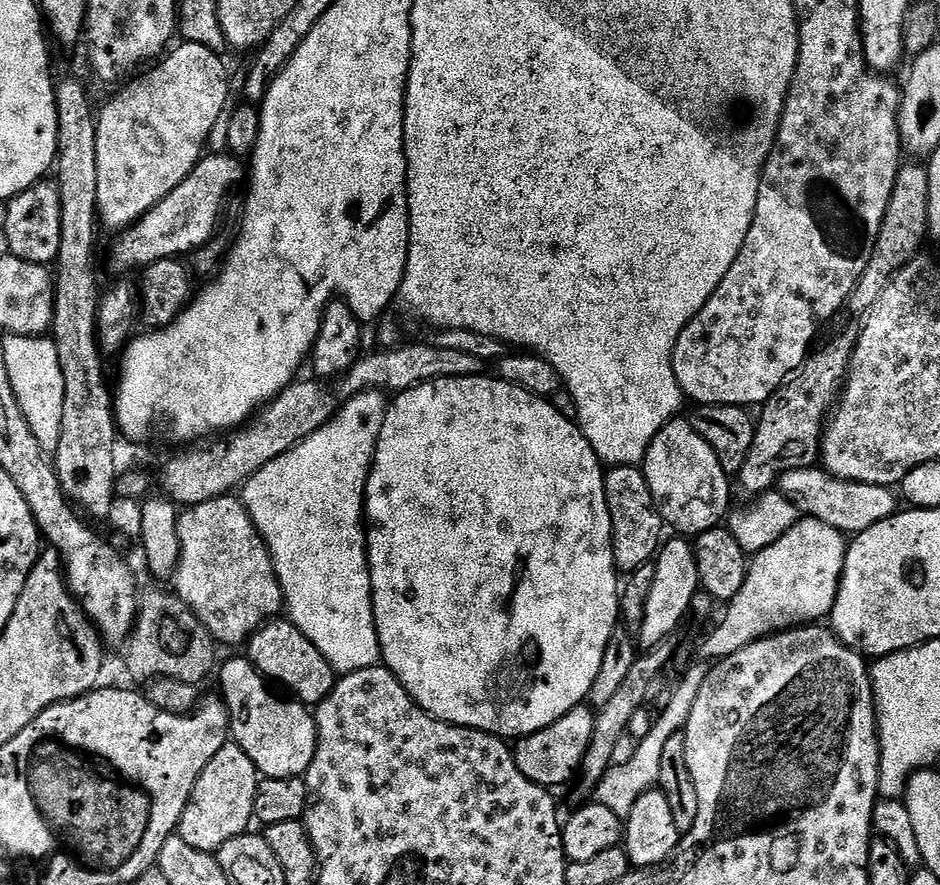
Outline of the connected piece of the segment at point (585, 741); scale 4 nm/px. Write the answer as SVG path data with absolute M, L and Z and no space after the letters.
M582 703L574 710L570 710L570 714L558 718L558 722L529 736L519 737L514 744L518 770L522 770L522 774L526 774L530 782L540 784L549 790L556 790L559 784L566 783L572 775L575 777L580 771L587 747L590 746L596 715L597 713L587 703Z

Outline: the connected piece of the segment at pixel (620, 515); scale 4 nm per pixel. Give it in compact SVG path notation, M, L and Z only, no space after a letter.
M636 466L609 467L604 473L604 489L612 519L612 553L617 569L627 574L638 570L638 566L653 563L660 550L666 525L650 494L643 471Z

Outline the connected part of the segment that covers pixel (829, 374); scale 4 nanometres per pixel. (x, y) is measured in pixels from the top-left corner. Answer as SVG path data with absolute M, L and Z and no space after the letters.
M844 332L836 336L824 349L813 351L801 366L799 372L784 381L774 395L765 400L758 412L754 446L750 446L750 454L746 454L746 462L738 473L740 484L752 494L761 494L777 487L780 476L795 468L810 468L817 463L820 455L820 442L824 439L826 421L837 403L843 389L844 381L848 379L848 368L852 364L852 351L856 348L857 333Z

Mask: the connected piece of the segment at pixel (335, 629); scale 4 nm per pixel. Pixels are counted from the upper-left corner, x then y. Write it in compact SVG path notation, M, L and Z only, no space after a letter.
M369 390L360 392L354 398L350 398L345 404L340 405L339 412L332 417L328 423L321 426L310 438L306 438L296 448L286 450L278 458L266 462L262 470L258 470L245 480L242 485L242 499L258 534L264 539L264 545L270 550L272 555L272 569L276 571L276 577L280 583L280 589L284 595L284 608L286 609L287 619L291 620L314 646L318 646L322 658L330 662L330 666L337 674L347 674L366 670L367 668L377 667L381 663L380 643L376 633L376 623L374 622L374 610L372 609L372 583L368 573L368 546L366 543L366 517L364 515L364 492L368 488L368 475L372 472L372 455L376 453L376 443L382 430L384 414L388 411L389 401L385 393L380 390Z

